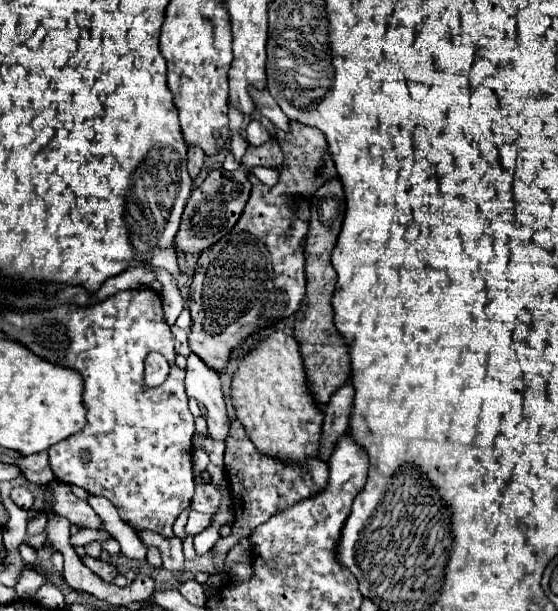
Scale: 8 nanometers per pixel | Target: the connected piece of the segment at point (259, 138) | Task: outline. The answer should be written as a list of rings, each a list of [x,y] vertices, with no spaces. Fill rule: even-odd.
[[[251,120],[251,122],[247,124],[247,134],[245,134],[245,138],[247,138],[247,142],[249,142],[251,146],[261,146],[261,144],[265,144],[271,136],[269,136],[267,128],[263,128],[261,122]]]

